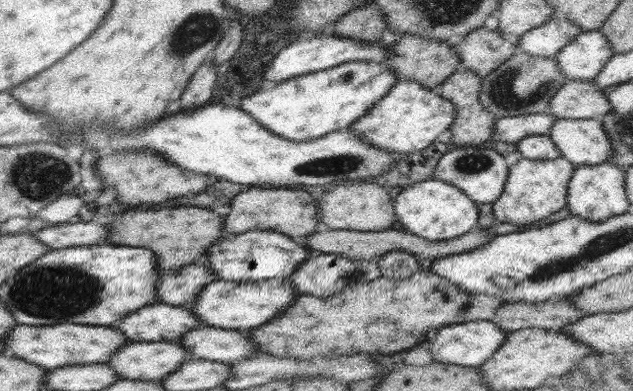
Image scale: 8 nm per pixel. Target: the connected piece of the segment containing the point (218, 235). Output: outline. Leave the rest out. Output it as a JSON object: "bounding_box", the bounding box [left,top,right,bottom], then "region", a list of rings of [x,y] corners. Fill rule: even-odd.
{"bounding_box":[108,205,226,272],"region":[[[138,205],[136,211],[126,211],[119,215],[118,221],[112,221],[112,231],[108,235],[108,243],[117,246],[145,247],[154,252],[157,267],[165,272],[194,263],[194,260],[206,257],[206,248],[216,240],[222,239],[226,233],[226,219],[204,207],[176,206],[173,208],[159,208],[156,205]]]}

